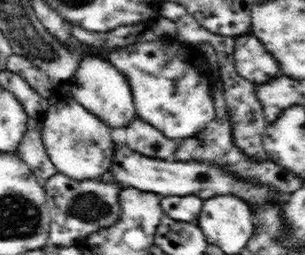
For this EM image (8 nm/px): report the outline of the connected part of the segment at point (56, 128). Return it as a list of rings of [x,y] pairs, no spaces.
[[[70,91],[64,95],[53,93],[47,101],[49,107],[43,122],[42,143],[56,170],[78,181],[99,179],[99,175],[114,165],[116,143],[112,139],[113,127],[87,111]]]

